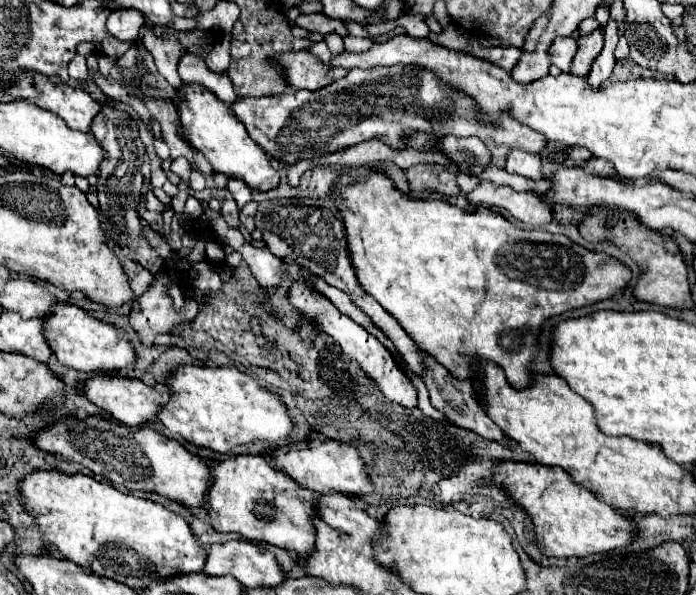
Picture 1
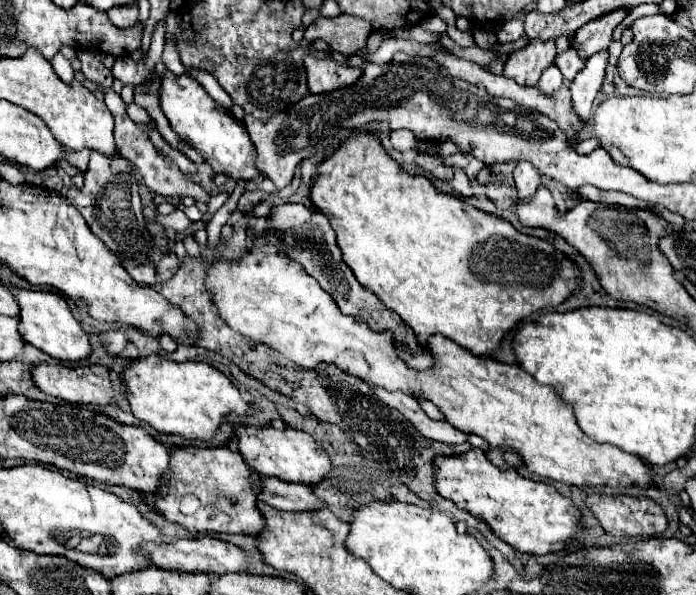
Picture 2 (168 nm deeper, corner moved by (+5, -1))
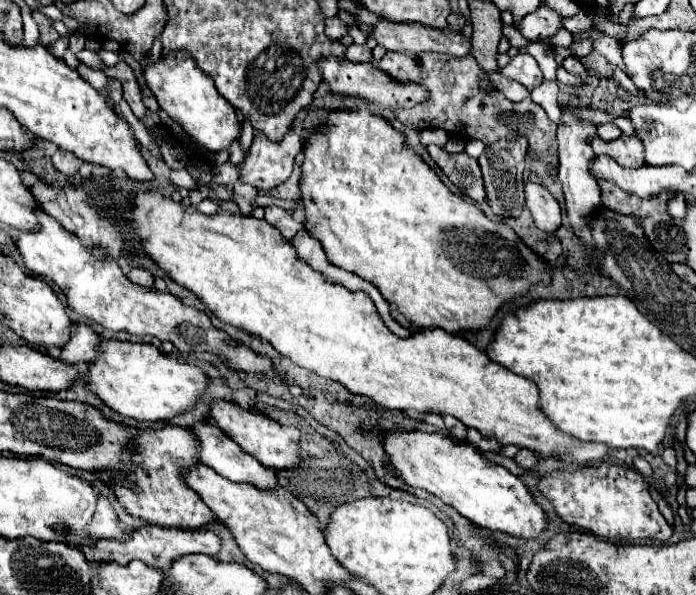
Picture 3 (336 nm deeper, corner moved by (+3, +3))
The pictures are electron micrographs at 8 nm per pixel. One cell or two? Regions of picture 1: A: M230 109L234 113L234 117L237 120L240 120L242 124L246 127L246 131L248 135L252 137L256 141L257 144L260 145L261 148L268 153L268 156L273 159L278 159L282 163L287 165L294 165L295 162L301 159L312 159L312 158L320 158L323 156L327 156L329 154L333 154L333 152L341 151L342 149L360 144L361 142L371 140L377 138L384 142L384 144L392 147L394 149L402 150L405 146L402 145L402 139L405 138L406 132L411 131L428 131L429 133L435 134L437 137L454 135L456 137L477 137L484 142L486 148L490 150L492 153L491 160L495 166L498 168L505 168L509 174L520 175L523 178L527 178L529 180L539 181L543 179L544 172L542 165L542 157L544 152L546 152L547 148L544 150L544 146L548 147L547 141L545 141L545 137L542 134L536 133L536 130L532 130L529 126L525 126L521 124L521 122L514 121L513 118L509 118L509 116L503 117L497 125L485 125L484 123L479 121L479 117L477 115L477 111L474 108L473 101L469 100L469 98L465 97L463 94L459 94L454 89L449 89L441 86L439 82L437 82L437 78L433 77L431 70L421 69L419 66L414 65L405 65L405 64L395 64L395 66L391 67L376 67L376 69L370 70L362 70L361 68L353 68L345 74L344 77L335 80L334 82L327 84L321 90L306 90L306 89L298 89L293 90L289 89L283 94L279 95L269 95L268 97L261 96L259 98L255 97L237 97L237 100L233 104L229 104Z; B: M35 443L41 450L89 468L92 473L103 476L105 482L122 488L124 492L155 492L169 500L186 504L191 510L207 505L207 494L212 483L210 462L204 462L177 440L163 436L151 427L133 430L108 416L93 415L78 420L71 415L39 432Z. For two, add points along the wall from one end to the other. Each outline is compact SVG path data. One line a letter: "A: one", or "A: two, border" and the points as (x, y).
A: two, border (541, 153), (514, 147), (504, 157), (505, 167)
B: one

